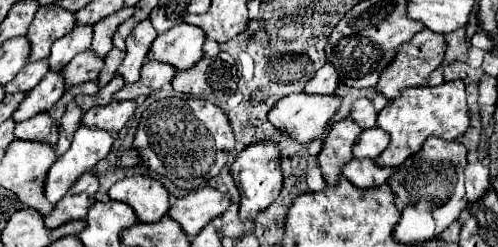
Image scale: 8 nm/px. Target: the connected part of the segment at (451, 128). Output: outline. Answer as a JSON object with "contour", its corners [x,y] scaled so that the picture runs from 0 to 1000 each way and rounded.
{"contour":[[[910,324],[910,332],[890,332],[882,348],[813,356],[797,405],[777,413],[777,429],[761,453],[757,510],[781,543],[785,575],[773,599],[773,615],[765,615],[749,656],[765,680],[797,680],[821,632],[837,623],[861,551],[914,567],[942,518],[934,340],[926,324]]]}

